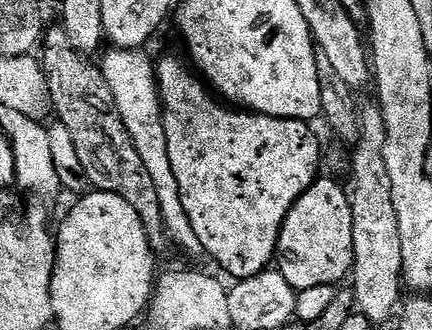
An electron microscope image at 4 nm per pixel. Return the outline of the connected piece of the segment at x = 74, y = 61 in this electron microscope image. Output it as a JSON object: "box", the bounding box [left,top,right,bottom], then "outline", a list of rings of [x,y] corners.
{"box":[40,26,168,250],"outline":[[[61,26],[45,29],[41,52],[40,63],[45,69],[50,103],[53,111],[58,111],[56,120],[63,124],[65,135],[70,135],[74,156],[90,183],[89,187],[95,192],[107,192],[124,198],[124,202],[136,210],[140,222],[144,222],[150,247],[161,250],[168,244],[168,237],[162,218],[160,194],[156,194],[156,185],[144,167],[140,154],[136,154],[132,146],[132,138],[120,118],[118,107],[114,105],[112,90],[108,90],[104,82],[101,67],[95,61],[93,64],[89,55],[78,52],[70,45],[68,34]]]}

